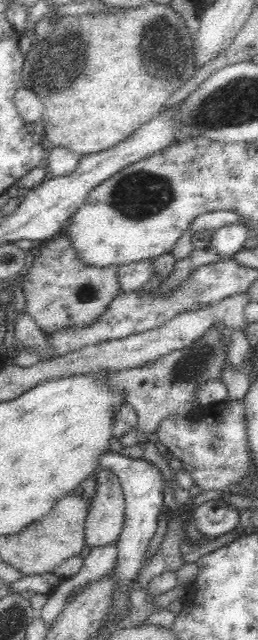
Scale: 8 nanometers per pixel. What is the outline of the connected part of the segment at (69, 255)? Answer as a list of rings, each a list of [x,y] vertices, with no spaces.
[[[68,234],[38,243],[36,247],[36,255],[32,266],[21,281],[25,293],[25,308],[23,310],[32,317],[34,323],[38,324],[42,332],[47,335],[66,327],[91,325],[91,322],[103,313],[108,303],[120,292],[118,275],[116,275],[118,265],[94,267],[82,262],[82,259],[76,255],[76,249],[74,249]]]

